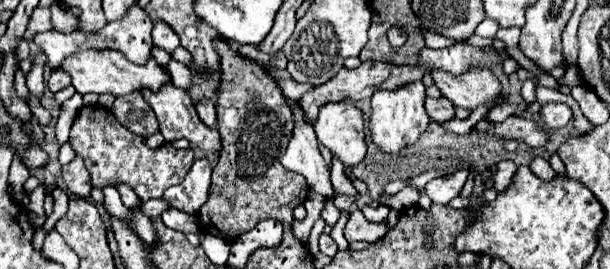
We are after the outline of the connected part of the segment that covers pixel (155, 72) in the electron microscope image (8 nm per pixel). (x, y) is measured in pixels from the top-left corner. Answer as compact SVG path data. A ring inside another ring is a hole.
M87 50L87 52L79 52L75 56L69 56L61 64L61 68L71 74L73 86L75 86L75 90L79 94L87 94L87 92L103 94L103 92L109 92L113 96L123 96L123 94L133 94L133 92L143 92L143 90L159 92L165 84L171 82L171 74L167 72L167 68L157 64L153 56L145 64L139 66L139 64L129 62L117 50L101 50L101 52Z

